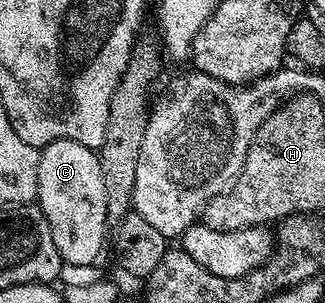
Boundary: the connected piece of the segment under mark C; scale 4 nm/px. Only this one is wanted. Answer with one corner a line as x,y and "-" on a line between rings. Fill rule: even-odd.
55,140
41,148
36,200
50,226
50,234
54,234
54,246
58,246
61,261
65,265
73,264
76,268
94,263
104,248
104,235
107,232
109,235
110,232
107,224
106,189
102,182
102,168
97,153
73,140

